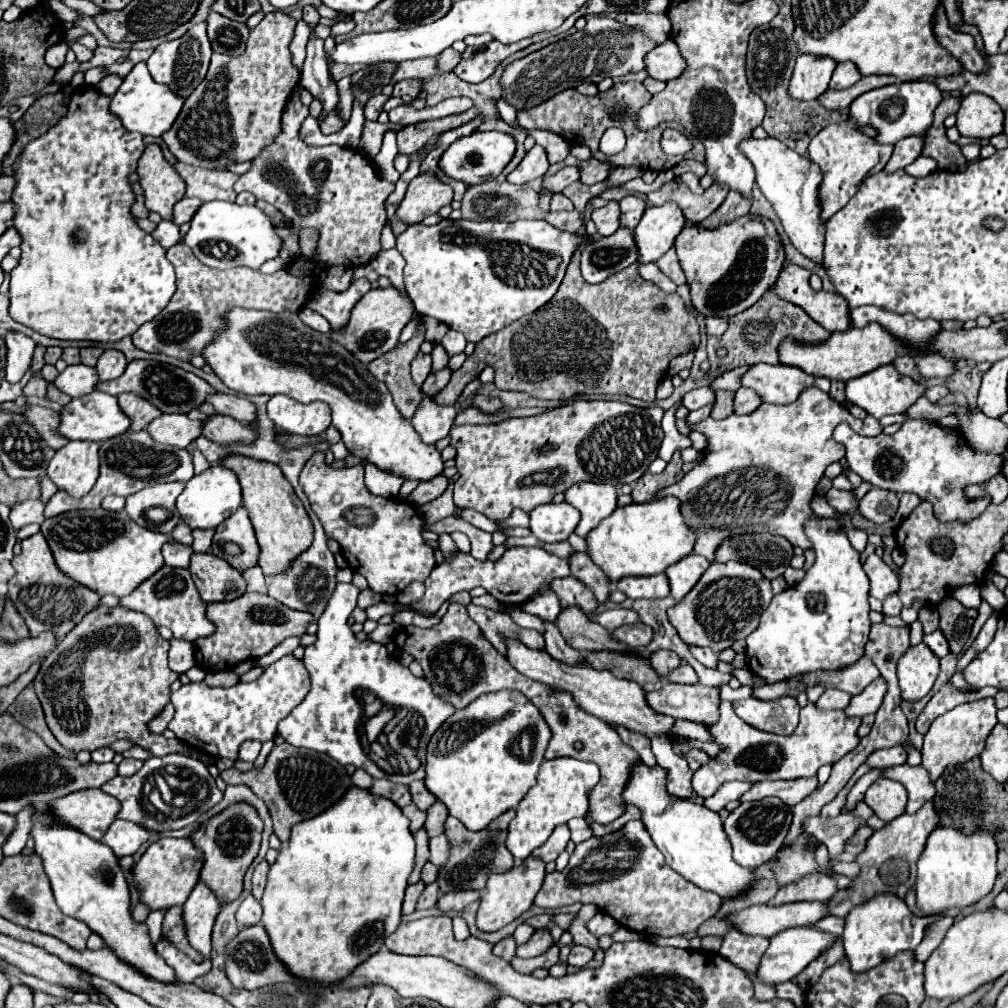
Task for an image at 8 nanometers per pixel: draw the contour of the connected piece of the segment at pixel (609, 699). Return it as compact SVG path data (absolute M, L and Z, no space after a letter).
M504 638L504 644L508 648L508 652L506 652L508 662L520 674L524 674L524 676L528 676L528 678L532 678L536 682L542 682L546 686L570 692L574 696L576 704L582 710L598 716L606 724L624 726L630 732L646 736L648 740L656 738L656 736L666 736L674 746L682 746L682 744L690 742L690 738L672 732L672 728L676 724L674 718L658 714L648 706L646 694L644 694L644 690L640 690L640 684L630 682L630 680L620 680L620 678L612 676L608 670L596 670L586 660L580 662L580 664L572 664L572 666L564 664L564 662L558 662L546 650L532 650L532 648L524 646L520 640L514 640L514 638Z

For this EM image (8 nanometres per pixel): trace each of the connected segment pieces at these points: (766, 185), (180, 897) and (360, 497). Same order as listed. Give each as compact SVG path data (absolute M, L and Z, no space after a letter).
M744 138L740 142L740 152L752 162L756 170L756 184L768 202L774 206L790 242L810 260L822 262L822 246L824 246L824 224L820 222L820 206L818 206L818 186L822 180L820 168L810 162L806 156L796 154L778 138Z
M160 838L152 842L142 858L134 864L132 876L134 884L140 888L140 902L154 910L168 910L172 906L180 906L186 902L192 888L198 884L198 874L202 868L202 854L194 850L190 838Z
M316 452L300 474L300 486L304 488L312 510L322 522L326 536L340 544L342 556L350 570L362 574L368 580L368 586L378 594L398 596L408 584L416 580L424 582L428 578L436 566L436 558L434 550L424 544L422 530L426 528L438 534L456 530L464 532L472 544L470 554L476 560L486 560L494 548L490 532L484 532L460 517L451 515L442 522L426 524L412 504L370 494L364 484L364 466L360 464L350 468L332 468L324 462L324 454Z

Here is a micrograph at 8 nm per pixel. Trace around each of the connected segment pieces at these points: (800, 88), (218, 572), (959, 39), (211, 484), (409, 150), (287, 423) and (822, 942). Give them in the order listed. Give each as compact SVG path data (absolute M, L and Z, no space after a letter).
M810 54L798 56L788 96L796 100L816 100L822 92L826 92L834 68L836 62L832 58L818 58Z
M192 554L188 570L204 602L234 600L246 592L242 574L214 554Z
M942 4L934 12L934 34L936 34L936 40L954 58L958 58L964 64L964 68L968 68L970 72L980 72L982 70L984 60L982 60L982 54L974 46L974 38L972 36L962 36L962 34L958 34L950 28Z
M212 466L206 472L196 474L194 478L188 480L184 492L178 496L176 508L180 512L182 522L188 524L190 528L216 528L232 512L236 512L240 504L242 504L242 494L236 474L224 466Z
M466 110L456 116L446 116L446 118L438 118L438 120L430 120L430 122L404 126L398 132L398 152L408 154L408 156L416 154L428 144L428 140L432 140L432 136L436 138L438 134L458 128L460 124L470 122L472 118L476 118L476 110Z
M272 396L268 400L268 416L282 432L316 436L330 426L332 410L326 402L300 404L288 396Z
M788 928L788 930L782 930L780 934L770 938L770 946L762 956L754 978L760 980L762 984L770 984L770 986L780 984L780 982L788 982L788 980L796 978L804 970L804 966L808 966L808 962L812 962L816 958L816 954L820 954L826 946L830 946L834 938L836 938L834 934L824 934L824 932L814 930L814 928Z

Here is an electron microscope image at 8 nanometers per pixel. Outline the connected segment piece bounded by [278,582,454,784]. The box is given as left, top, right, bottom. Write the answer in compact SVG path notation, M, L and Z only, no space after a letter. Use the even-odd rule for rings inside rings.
M336 584L334 594L330 596L324 614L318 618L318 640L306 648L304 666L310 672L310 692L304 702L300 702L280 724L278 734L292 746L310 748L324 752L342 766L354 764L356 768L366 770L374 780L388 778L398 784L410 784L426 776L426 748L430 736L438 726L454 714L454 708L440 700L432 686L424 678L416 678L404 664L400 664L392 654L388 654L384 644L360 642L354 638L354 632L348 626L348 619L357 606L360 590L354 584ZM362 694L374 694L382 704L392 708L408 708L416 714L412 720L412 736L404 736L404 752L376 752L372 756L362 746L362 724L364 702Z

